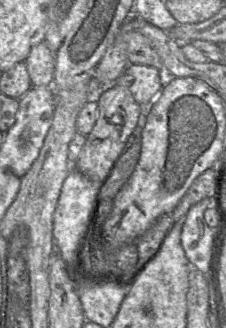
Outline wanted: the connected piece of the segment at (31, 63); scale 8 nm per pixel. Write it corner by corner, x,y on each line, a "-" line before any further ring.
45,41
31,48
25,63
32,86
53,85
55,59

